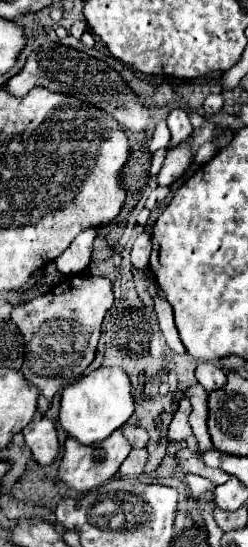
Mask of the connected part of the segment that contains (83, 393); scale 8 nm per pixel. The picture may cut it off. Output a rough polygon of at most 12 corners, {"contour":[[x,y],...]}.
{"contour":[[122,368],[64,388],[60,426],[80,444],[126,424],[134,402]]}

